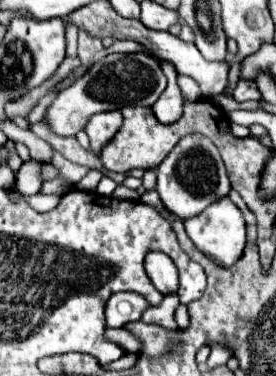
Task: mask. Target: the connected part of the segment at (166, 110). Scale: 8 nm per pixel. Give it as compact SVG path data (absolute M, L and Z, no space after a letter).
M162 60L160 64L168 84L166 90L162 92L162 96L158 98L158 102L152 106L156 118L164 124L170 124L170 122L176 122L180 116L182 116L182 94L180 94L180 88L177 84L177 71L175 66L166 60Z

